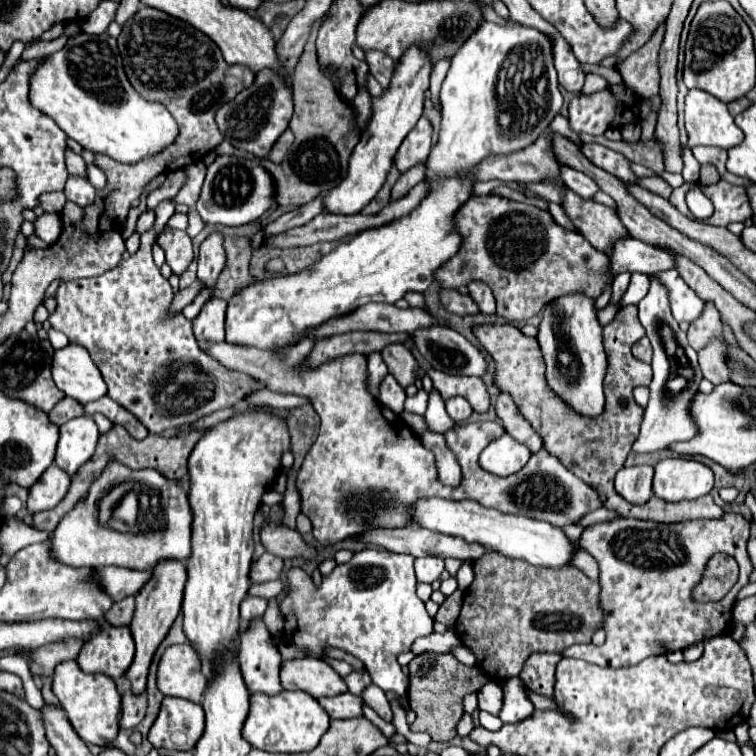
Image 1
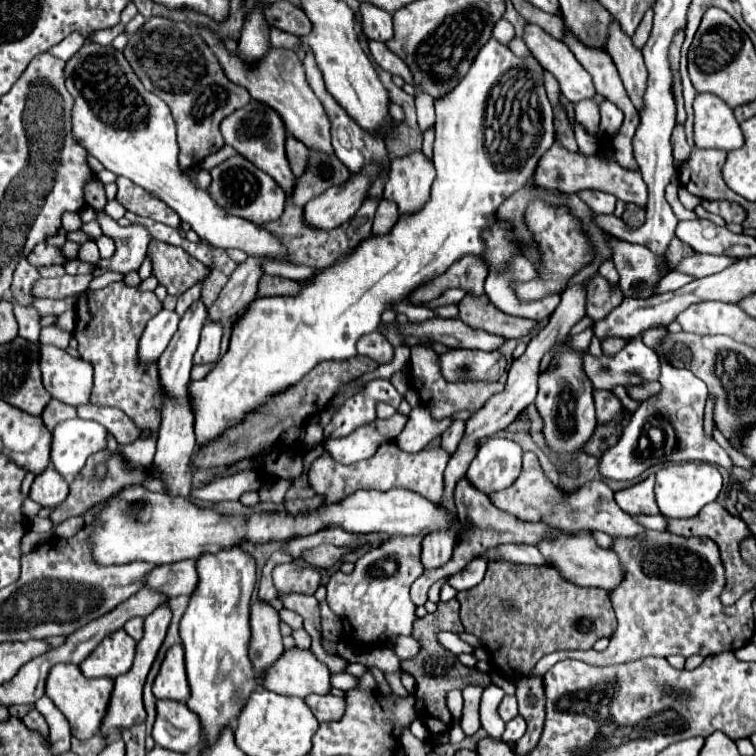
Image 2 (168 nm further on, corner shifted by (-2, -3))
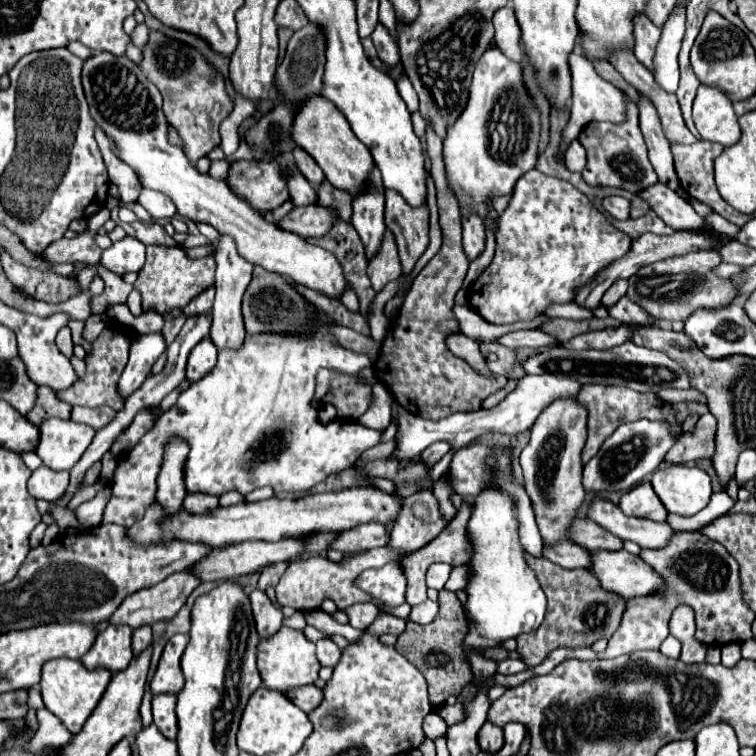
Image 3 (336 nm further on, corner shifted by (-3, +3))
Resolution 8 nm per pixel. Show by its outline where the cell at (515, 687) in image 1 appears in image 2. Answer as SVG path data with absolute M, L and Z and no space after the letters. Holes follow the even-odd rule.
M517 715L515 719L511 719L509 723L505 723L505 733L503 733L503 741L511 743L511 741L517 741L521 739L525 733L525 719L521 715Z

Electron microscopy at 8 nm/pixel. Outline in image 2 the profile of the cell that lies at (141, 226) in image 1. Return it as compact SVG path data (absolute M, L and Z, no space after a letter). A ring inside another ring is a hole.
M99 211L97 217L103 233L115 241L115 253L109 259L99 259L93 271L95 277L107 271L117 271L123 275L137 271L145 259L151 233L143 225L123 227L117 221L113 221L105 211Z

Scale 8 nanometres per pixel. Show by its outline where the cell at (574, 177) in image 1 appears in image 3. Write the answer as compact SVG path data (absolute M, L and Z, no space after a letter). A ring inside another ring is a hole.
M620 195L604 197L604 199L602 199L602 207L604 207L614 219L628 219L630 201L624 199L624 197L620 197Z

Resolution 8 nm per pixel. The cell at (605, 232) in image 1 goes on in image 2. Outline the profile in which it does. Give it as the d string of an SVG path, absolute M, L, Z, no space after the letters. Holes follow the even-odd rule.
M613 239L611 241L613 247L613 263L619 271L619 287L623 291L625 297L635 297L635 299L649 299L655 295L655 285L663 279L663 275L659 273L659 265L667 265L669 263L663 259L659 261L659 257L655 257L655 253L651 253L647 247L643 245L631 245L627 241L621 239Z

